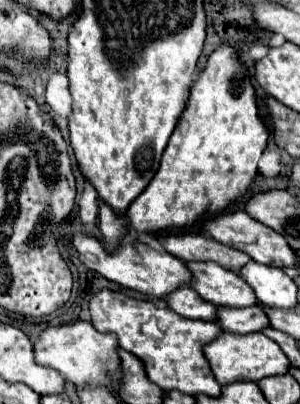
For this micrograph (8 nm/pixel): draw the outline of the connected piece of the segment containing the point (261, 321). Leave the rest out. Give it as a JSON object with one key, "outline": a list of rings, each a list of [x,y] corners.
{"outline":[[[253,305],[247,309],[219,309],[219,325],[223,331],[233,335],[247,335],[247,333],[261,333],[265,327],[269,327],[269,317],[263,311],[263,307]]]}

